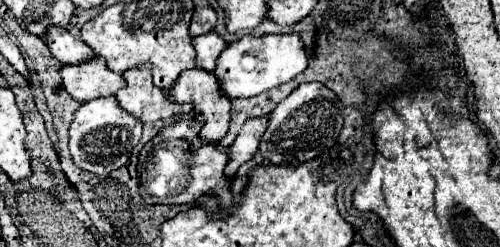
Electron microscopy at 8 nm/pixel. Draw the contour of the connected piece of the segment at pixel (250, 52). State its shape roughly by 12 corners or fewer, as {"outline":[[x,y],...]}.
{"outline":[[246,34],[214,74],[230,98],[258,96],[308,66],[300,34]]}

